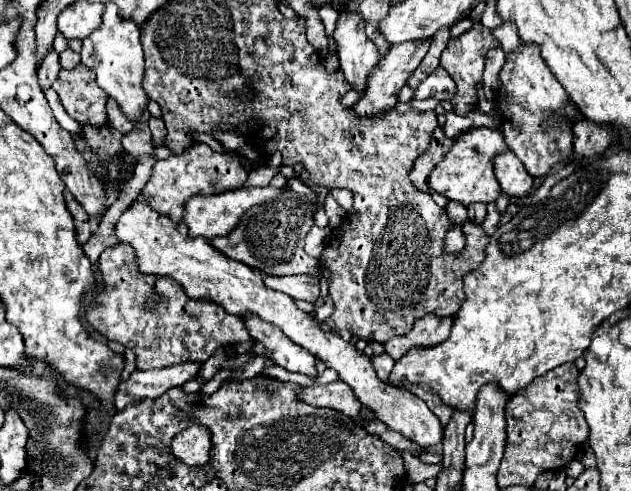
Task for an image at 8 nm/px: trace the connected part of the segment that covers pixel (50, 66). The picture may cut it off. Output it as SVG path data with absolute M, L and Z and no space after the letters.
M50 51L50 53L44 57L44 61L40 63L40 67L38 67L40 87L52 87L52 81L56 81L58 71L60 71L58 53L56 53L56 51Z

